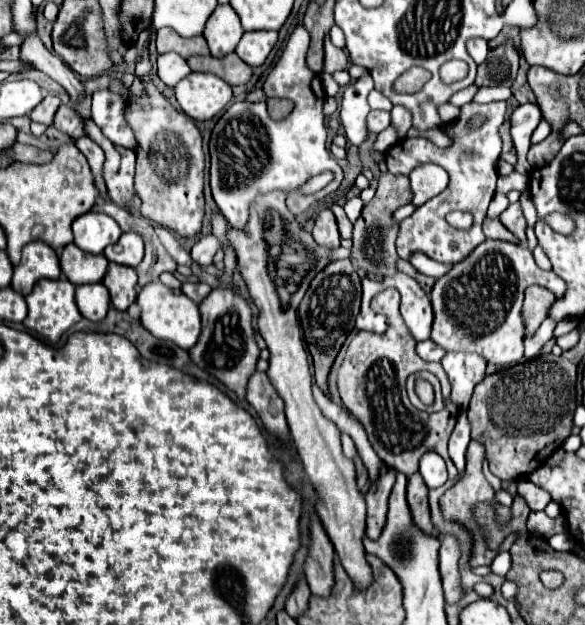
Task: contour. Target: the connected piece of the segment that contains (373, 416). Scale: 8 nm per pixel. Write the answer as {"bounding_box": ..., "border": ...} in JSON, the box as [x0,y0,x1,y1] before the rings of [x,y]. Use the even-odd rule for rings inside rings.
{"bounding_box":[338,288,458,480],"border":[[[386,288],[372,300],[372,309],[386,314],[390,320],[390,330],[384,334],[356,332],[348,344],[346,358],[338,370],[338,390],[344,406],[364,424],[368,440],[376,454],[396,472],[412,476],[418,472],[418,460],[424,452],[438,452],[448,464],[448,478],[456,480],[458,470],[448,456],[448,438],[458,418],[458,408],[450,402],[450,380],[440,362],[426,362],[416,354],[416,340],[410,336],[402,316],[400,316],[400,294],[396,288]],[[428,370],[436,374],[442,384],[442,395],[446,400],[440,412],[422,412],[412,406],[406,394],[406,378],[414,372]]]}

